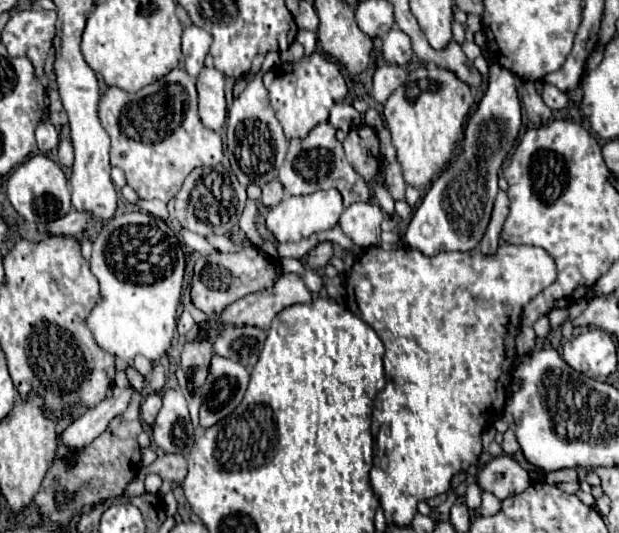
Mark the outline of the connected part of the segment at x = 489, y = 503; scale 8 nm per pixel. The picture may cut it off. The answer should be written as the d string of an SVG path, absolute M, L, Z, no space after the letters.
M483 493L483 503L481 503L481 509L475 511L475 517L479 517L479 515L485 515L485 517L493 515L499 509L501 509L501 501L495 495L491 495L491 493Z

